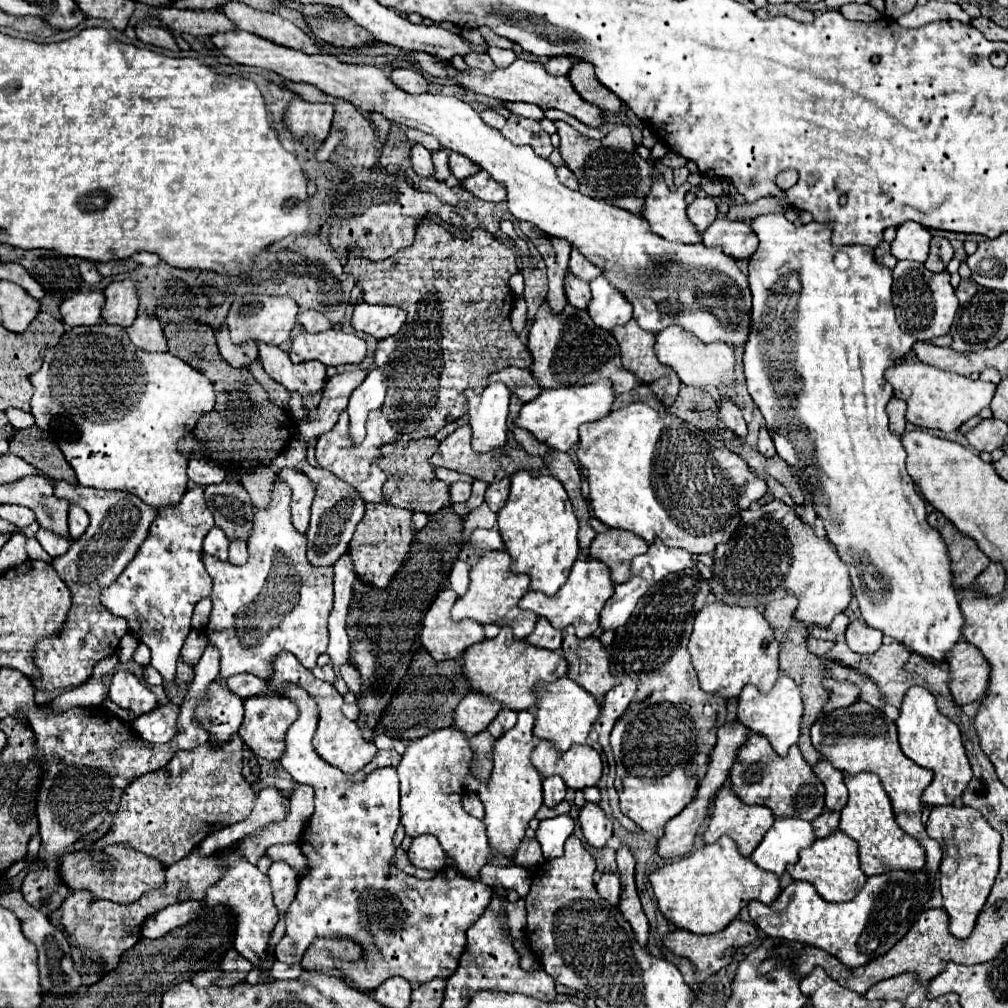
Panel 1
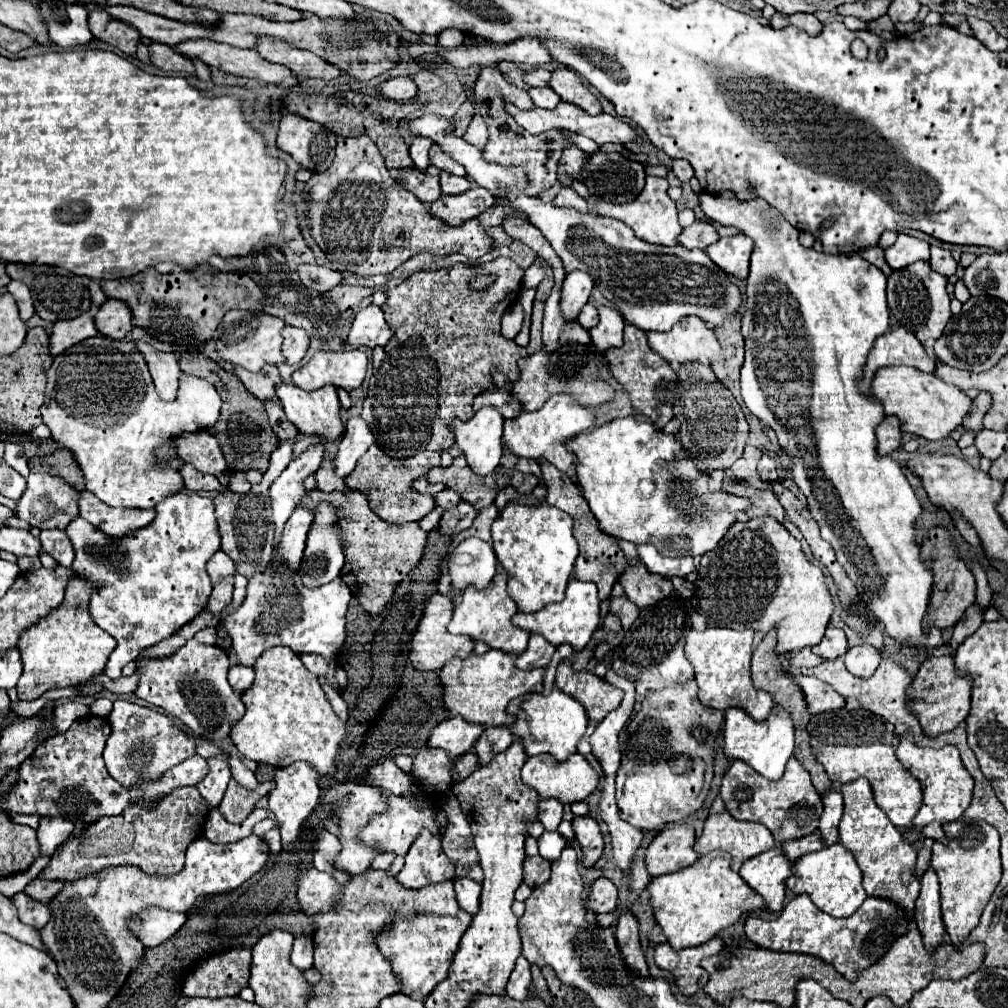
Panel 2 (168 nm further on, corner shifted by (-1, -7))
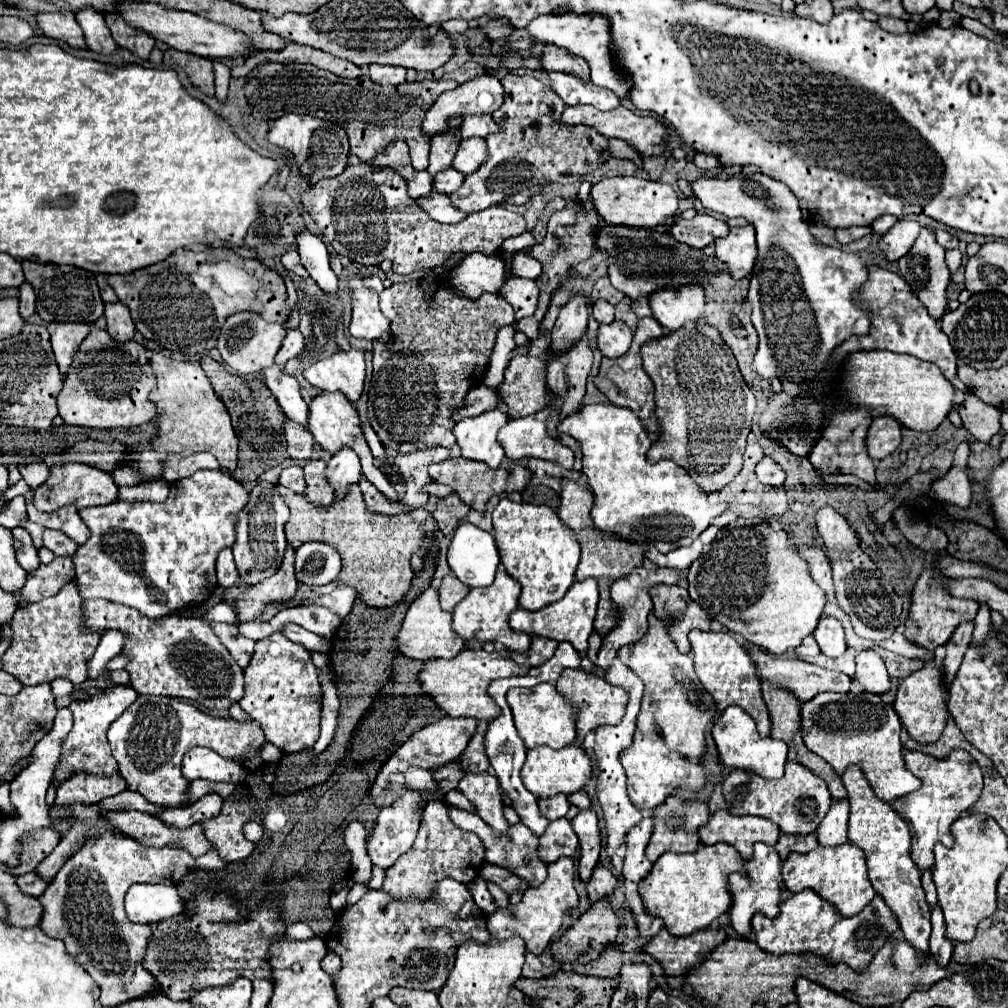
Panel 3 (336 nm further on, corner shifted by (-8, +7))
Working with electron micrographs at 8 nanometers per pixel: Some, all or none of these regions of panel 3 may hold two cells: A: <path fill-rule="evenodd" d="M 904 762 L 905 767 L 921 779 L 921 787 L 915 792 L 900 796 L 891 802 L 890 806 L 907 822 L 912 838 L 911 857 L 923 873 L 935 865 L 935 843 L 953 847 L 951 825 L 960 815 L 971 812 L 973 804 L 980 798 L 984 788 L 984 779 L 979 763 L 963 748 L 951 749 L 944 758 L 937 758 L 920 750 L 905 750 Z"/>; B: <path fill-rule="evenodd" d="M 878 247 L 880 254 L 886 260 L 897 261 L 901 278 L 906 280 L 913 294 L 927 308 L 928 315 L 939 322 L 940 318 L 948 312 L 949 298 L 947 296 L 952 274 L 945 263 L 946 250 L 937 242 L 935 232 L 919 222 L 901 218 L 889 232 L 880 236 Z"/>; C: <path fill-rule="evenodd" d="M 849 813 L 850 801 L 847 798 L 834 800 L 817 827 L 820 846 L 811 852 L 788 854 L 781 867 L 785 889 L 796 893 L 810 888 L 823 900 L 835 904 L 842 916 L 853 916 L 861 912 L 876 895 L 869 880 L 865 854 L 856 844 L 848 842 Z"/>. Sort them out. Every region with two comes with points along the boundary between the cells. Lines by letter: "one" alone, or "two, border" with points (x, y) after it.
A: one
B: two, border (923, 226), (916, 240), (898, 261)
C: two, border (847, 841), (836, 845), (820, 845)

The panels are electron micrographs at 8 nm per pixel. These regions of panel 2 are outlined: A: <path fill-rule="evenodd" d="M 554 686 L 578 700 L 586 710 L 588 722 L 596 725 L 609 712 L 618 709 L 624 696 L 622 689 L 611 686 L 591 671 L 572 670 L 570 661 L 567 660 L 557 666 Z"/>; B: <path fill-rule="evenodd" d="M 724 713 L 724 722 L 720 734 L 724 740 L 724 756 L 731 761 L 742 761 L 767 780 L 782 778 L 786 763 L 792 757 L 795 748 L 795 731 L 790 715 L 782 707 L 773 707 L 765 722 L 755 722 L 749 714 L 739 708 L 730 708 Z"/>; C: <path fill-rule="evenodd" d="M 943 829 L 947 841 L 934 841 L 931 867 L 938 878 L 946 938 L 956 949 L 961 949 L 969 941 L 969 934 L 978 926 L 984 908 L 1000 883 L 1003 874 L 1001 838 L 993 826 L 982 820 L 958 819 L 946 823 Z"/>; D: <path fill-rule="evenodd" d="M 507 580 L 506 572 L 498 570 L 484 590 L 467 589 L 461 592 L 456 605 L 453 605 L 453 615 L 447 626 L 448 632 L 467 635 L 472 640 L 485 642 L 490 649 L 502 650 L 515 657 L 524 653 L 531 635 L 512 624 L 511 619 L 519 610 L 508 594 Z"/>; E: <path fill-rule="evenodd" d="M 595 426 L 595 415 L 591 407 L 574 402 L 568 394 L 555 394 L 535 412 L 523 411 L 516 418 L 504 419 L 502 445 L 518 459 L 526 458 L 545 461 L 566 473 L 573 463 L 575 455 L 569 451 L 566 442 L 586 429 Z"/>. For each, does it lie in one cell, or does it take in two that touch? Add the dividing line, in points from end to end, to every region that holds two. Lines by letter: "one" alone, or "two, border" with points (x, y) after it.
A: one
B: one
C: one
D: one
E: one

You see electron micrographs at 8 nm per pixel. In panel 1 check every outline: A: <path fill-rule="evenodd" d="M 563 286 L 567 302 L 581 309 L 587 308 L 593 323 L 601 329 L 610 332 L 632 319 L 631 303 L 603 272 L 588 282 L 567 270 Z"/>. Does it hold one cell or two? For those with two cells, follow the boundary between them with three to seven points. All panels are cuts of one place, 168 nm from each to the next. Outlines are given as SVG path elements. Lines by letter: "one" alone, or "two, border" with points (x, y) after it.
A: two, border (589, 282), (589, 295), (587, 307)

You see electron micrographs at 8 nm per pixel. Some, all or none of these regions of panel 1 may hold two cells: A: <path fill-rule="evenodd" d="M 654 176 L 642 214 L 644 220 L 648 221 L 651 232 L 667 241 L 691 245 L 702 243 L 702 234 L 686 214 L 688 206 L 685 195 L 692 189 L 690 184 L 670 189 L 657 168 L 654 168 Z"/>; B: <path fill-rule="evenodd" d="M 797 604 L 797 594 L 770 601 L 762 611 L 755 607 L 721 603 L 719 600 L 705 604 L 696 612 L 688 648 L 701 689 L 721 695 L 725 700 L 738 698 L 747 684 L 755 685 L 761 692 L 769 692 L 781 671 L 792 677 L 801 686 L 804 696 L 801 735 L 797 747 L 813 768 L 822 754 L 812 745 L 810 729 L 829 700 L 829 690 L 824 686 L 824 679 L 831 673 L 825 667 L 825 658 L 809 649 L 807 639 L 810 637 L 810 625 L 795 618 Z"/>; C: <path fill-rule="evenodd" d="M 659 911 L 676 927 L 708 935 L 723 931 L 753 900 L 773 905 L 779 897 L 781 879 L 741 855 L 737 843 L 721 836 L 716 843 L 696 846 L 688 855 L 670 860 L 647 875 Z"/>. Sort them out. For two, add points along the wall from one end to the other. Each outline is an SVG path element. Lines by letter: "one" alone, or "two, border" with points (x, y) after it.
A: one
B: two, border (762, 611), (780, 643), (780, 671)
C: one

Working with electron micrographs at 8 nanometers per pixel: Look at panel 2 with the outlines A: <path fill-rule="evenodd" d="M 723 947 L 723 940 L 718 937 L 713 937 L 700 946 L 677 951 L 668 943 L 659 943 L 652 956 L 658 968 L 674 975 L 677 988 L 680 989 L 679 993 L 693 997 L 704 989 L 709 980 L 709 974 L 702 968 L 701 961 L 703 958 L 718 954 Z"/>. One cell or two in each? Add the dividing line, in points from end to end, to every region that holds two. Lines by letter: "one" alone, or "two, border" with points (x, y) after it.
A: one

